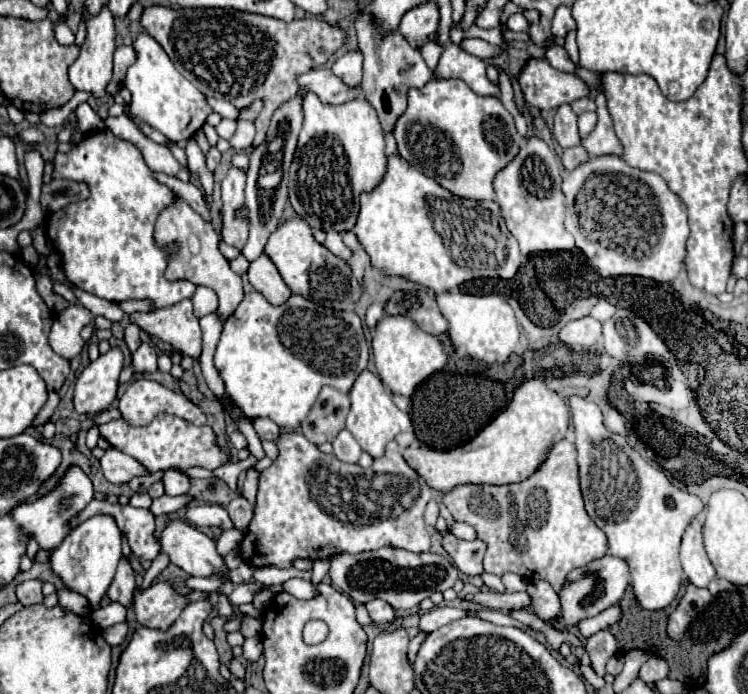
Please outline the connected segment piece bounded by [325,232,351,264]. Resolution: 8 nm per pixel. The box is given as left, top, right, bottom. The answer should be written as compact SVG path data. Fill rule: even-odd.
M329 232L329 234L327 234L325 248L349 264L349 260L351 260L351 250L343 244L343 240L341 240L339 232Z

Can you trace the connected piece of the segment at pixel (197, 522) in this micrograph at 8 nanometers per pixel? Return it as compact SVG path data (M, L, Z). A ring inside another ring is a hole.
M189 506L185 520L193 526L217 526L221 530L233 528L233 522L225 508L221 506Z

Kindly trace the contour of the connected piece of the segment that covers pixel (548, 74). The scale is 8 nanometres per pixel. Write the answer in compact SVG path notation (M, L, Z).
M529 60L527 66L523 68L521 76L519 76L519 86L523 90L525 102L529 106L535 106L539 110L551 110L551 108L559 108L565 102L573 102L579 98L589 96L589 86L577 76L577 74L567 74L567 72L559 72L555 70L547 60Z

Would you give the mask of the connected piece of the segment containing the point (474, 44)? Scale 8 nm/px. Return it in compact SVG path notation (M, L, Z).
M473 38L473 40L463 40L461 46L473 54L473 56L479 56L479 58L493 58L493 56L499 56L505 48L507 48L507 42L503 46L491 46L487 44L485 40L479 40L479 38Z

